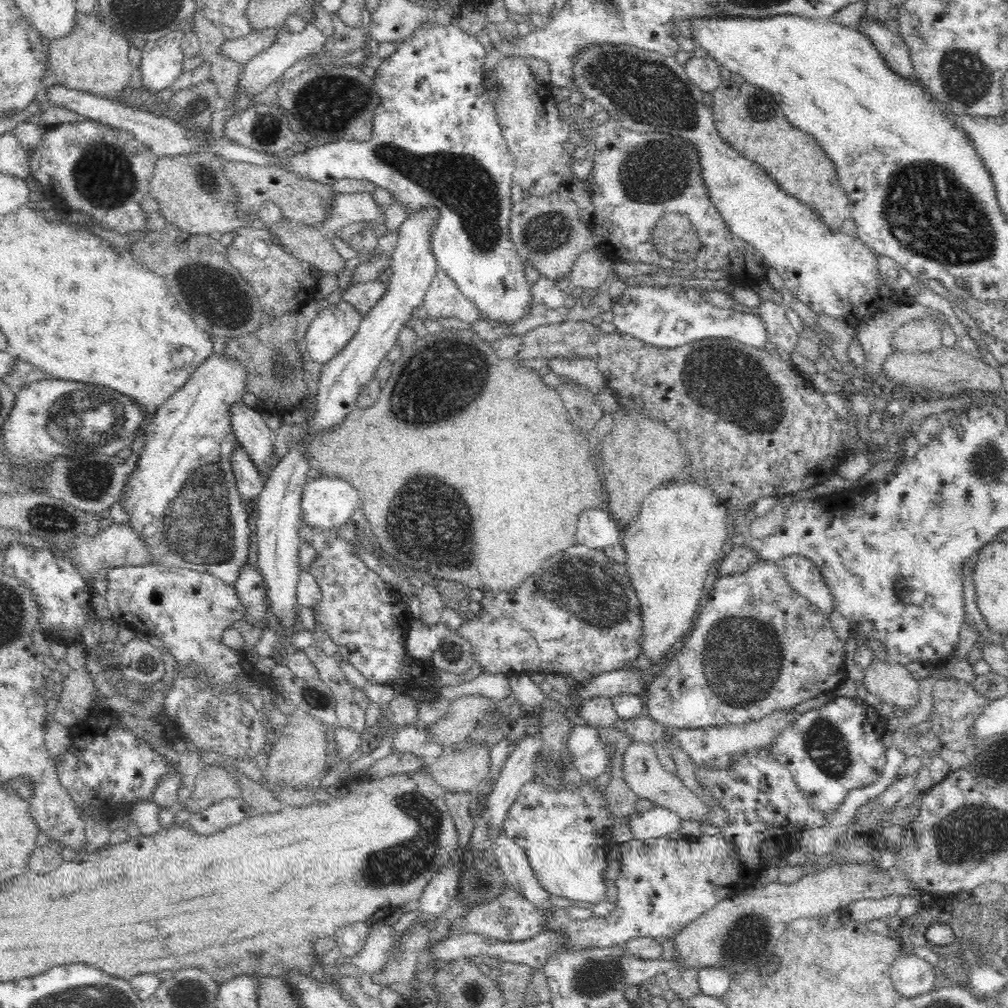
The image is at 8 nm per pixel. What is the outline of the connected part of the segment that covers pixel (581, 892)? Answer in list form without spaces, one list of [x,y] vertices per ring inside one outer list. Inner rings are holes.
[[[587,780],[580,787],[557,790],[531,781],[522,786],[510,807],[503,832],[526,851],[544,890],[568,900],[598,904],[607,900],[602,872],[608,866],[606,850],[612,842],[613,826],[614,816],[609,811],[605,793],[597,790],[593,780]]]

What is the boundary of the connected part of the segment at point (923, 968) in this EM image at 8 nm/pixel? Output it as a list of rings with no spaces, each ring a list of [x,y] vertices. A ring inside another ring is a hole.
[[[913,952],[900,955],[889,971],[894,989],[902,997],[918,996],[937,987],[932,964]]]

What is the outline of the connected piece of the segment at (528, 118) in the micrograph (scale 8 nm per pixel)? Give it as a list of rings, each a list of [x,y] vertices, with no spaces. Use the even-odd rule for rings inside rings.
[[[524,57],[501,58],[494,72],[497,85],[494,91],[498,123],[511,150],[515,164],[513,182],[522,187],[524,198],[544,197],[555,192],[560,186],[568,186],[573,175],[575,160],[564,150],[564,142],[569,141],[570,120],[550,120],[546,118],[544,100],[550,97],[549,86],[540,85],[532,75]]]

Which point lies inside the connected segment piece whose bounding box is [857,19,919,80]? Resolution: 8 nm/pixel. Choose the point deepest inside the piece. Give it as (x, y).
(892, 48)

